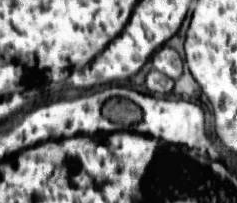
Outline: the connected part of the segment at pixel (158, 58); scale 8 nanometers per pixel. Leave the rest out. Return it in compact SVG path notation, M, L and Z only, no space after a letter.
M169 46L159 48L153 54L153 60L151 62L153 62L153 68L155 70L163 72L165 76L169 76L173 80L177 80L181 76L181 72L183 72L183 60L181 60L181 56L177 54L177 50L173 50Z

